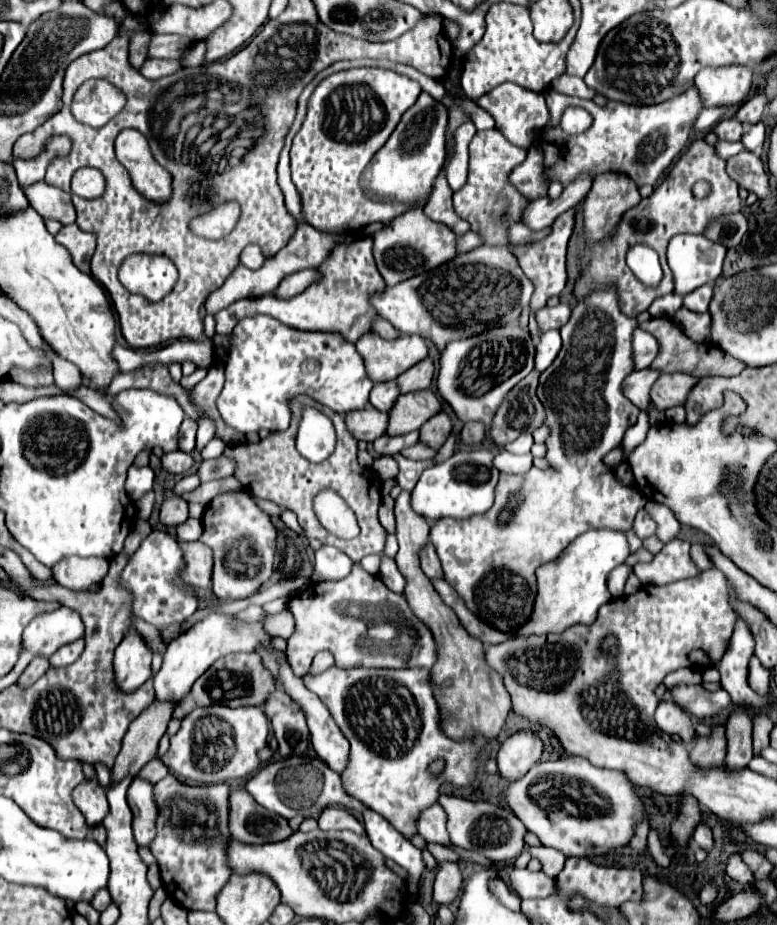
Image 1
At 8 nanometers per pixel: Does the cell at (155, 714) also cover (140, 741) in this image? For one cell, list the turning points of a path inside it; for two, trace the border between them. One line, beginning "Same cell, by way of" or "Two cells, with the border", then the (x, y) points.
Same cell, by way of (152, 729)

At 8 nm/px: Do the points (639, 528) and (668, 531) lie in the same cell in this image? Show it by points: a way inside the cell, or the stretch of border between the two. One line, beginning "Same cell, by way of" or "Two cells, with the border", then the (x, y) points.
Two cells, with the border (645, 508), (647, 514), (649, 514), (649, 516), (655, 521), (655, 536)

